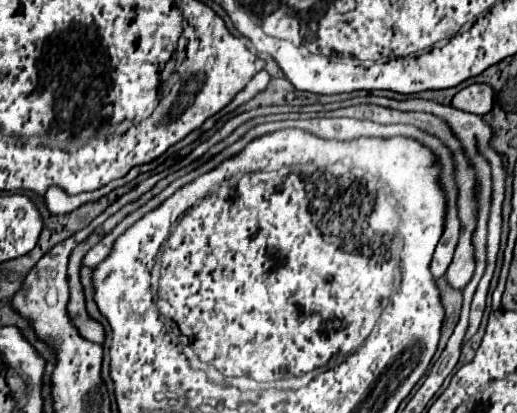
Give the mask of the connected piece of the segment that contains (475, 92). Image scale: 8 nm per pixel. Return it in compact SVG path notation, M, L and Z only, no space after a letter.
M472 84L464 90L460 90L452 98L452 106L464 112L472 112L478 116L484 116L492 108L492 88L488 84Z

